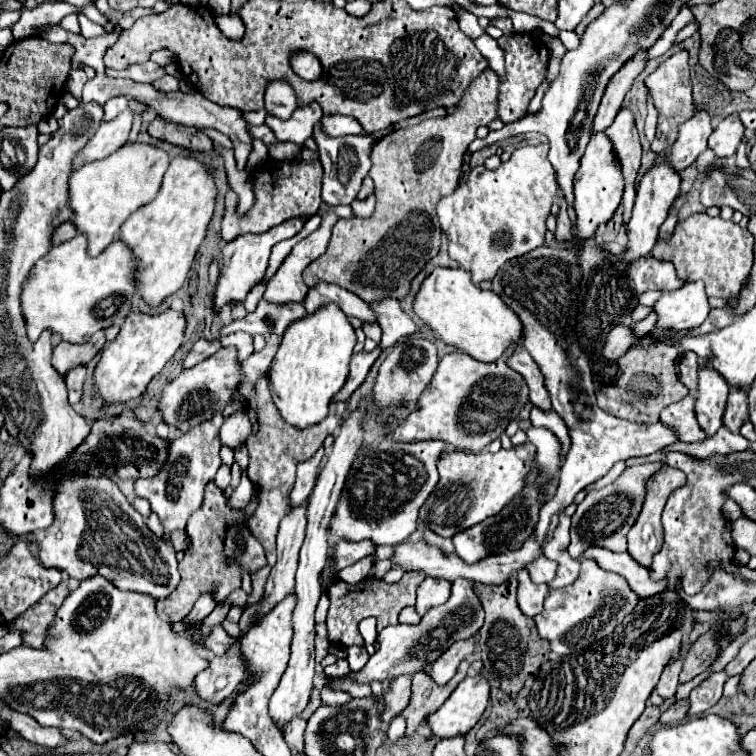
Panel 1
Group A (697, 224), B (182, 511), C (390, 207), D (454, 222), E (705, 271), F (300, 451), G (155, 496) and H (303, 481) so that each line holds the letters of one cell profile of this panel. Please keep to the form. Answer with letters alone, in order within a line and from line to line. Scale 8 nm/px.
A E
B G
C
D
F
H

